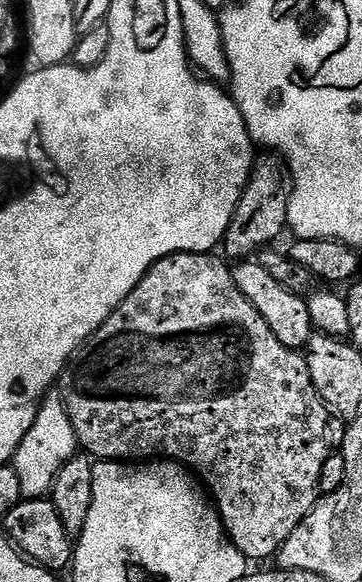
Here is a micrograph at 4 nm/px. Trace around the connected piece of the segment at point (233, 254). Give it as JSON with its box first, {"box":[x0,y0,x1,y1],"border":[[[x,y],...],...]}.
{"box":[222,153,294,261],"border":[[[266,153],[255,158],[254,167],[250,171],[250,180],[244,189],[244,193],[238,202],[236,213],[233,215],[232,221],[229,223],[229,229],[222,242],[222,250],[224,249],[225,258],[230,261],[244,261],[255,256],[258,251],[267,248],[276,237],[280,236],[288,227],[288,205],[290,198],[294,192],[294,179],[290,176],[290,168],[282,162],[281,158],[274,153]]]}

